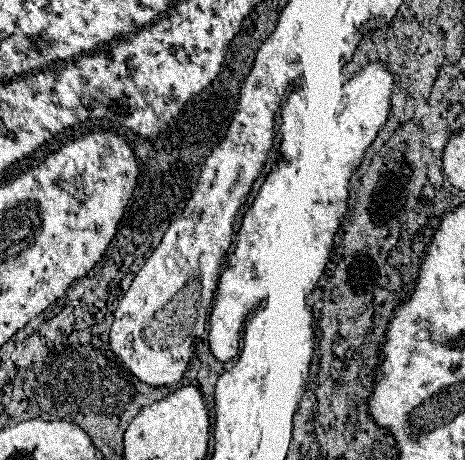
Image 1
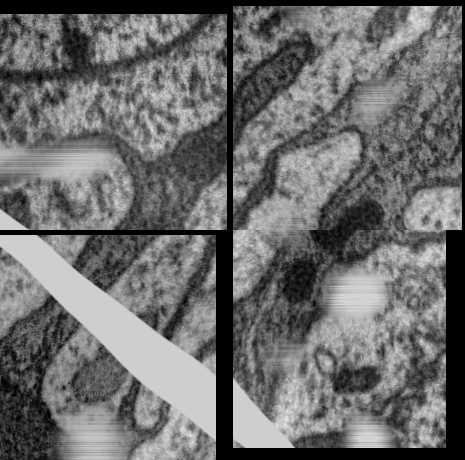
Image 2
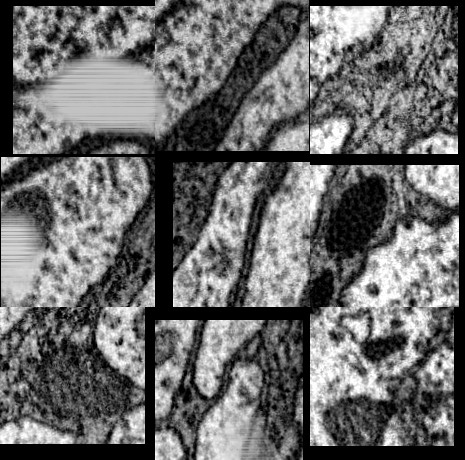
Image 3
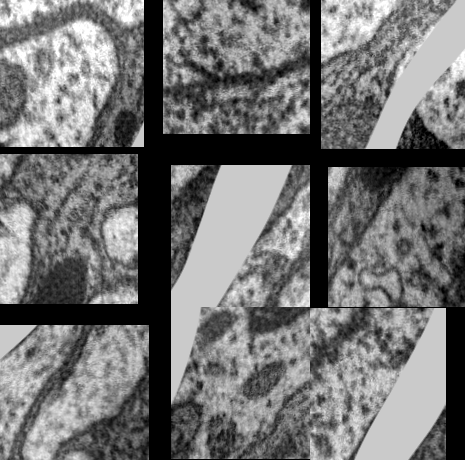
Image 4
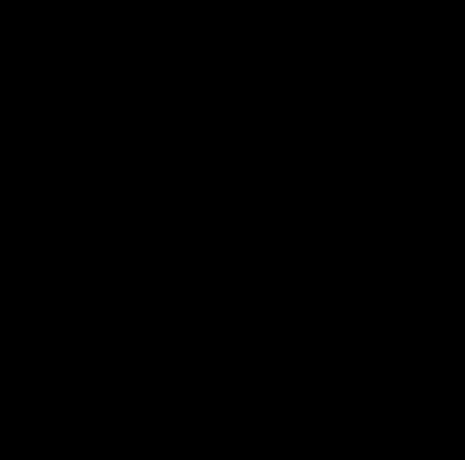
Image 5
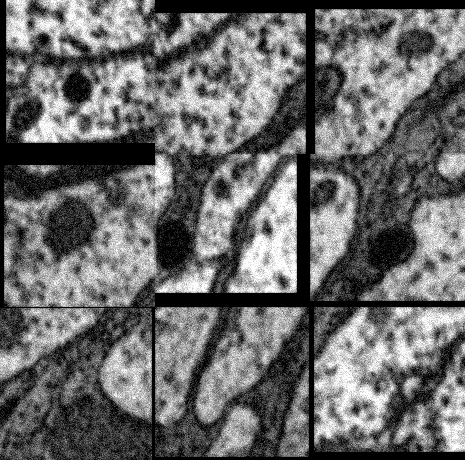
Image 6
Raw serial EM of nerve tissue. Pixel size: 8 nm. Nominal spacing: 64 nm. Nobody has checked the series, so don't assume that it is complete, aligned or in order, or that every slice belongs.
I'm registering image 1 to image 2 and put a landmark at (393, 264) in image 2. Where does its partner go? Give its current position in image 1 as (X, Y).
(461, 221)

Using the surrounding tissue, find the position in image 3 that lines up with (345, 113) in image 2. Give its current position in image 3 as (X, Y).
(338, 80)

